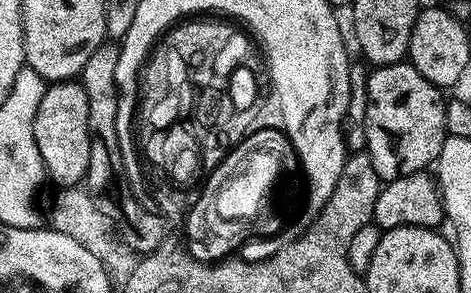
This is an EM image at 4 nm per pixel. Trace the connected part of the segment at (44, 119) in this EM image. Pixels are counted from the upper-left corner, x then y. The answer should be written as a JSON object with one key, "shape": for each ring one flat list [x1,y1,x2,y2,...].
{"shape":[[56,81,45,86,42,102,34,117,34,141,38,141,38,153,44,162,47,178,56,182,57,188,74,187,85,182,90,165,90,105,86,101,86,89,79,81]]}

